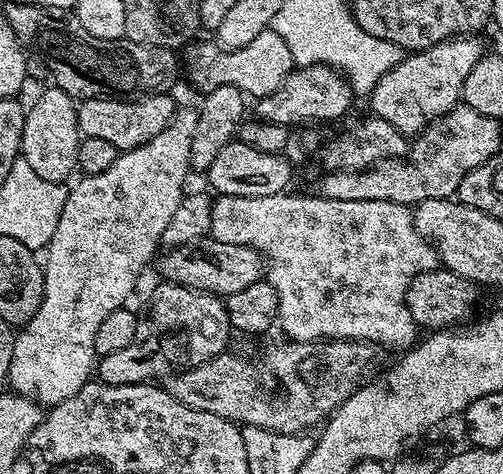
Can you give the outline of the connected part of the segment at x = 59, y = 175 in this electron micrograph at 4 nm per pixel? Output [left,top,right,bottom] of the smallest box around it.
[20,84,82,183]

